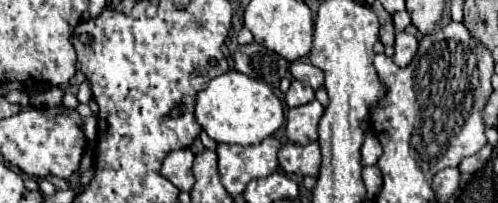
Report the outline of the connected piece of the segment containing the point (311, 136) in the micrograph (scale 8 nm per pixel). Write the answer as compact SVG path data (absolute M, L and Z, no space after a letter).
M318 101L294 107L286 115L286 135L290 141L298 145L308 145L318 139L316 127L320 117L324 115L324 107Z

